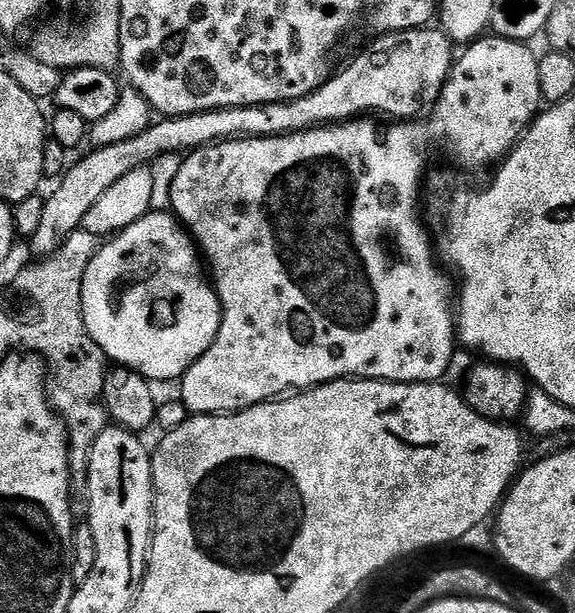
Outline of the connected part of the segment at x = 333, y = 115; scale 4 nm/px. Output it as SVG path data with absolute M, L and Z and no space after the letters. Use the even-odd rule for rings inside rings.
M436 26L411 28L405 32L385 32L375 39L369 48L362 49L337 76L336 73L329 75L326 83L302 98L245 108L215 108L189 116L165 116L152 122L132 138L114 145L93 147L59 177L57 184L60 185L52 193L47 193L42 223L30 238L33 257L43 258L57 252L70 233L81 231L84 217L106 190L131 171L148 168L152 164L151 160L160 160L175 152L195 152L197 148L219 144L222 140L239 140L246 136L289 136L311 128L323 128L325 124L343 124L346 120L364 118L369 114L380 118L392 116L388 118L396 122L407 122L431 109L452 71L453 43Z

